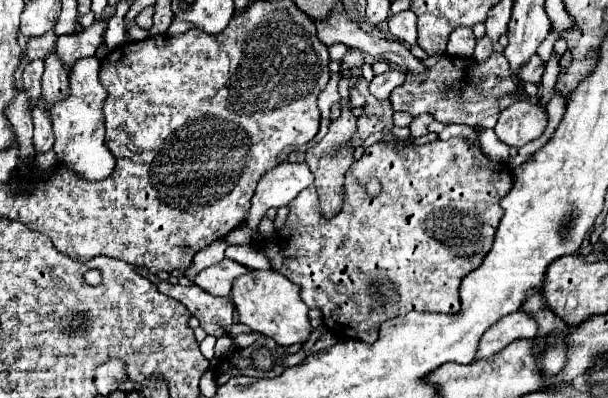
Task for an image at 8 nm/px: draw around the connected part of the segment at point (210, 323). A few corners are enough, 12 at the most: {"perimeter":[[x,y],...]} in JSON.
{"perimeter":[[160,282],[182,302],[206,334],[230,332],[234,304],[196,284]]}

